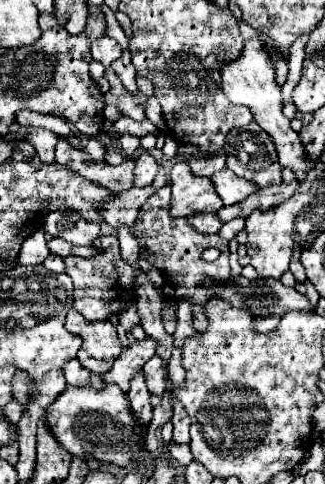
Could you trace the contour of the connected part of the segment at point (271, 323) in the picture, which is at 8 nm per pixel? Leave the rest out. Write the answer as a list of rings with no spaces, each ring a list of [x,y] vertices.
[[[276,315],[256,317],[253,321],[253,326],[257,333],[268,333],[278,327],[280,320],[281,318]]]

